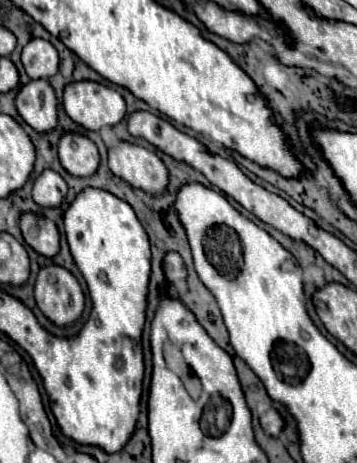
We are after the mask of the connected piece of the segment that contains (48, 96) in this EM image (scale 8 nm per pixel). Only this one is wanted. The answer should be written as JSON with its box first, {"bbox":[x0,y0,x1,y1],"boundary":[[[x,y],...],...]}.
{"bbox":[16,79,58,133],"boundary":[[[46,79],[24,85],[16,95],[16,109],[38,133],[48,133],[58,127],[58,101]]]}

